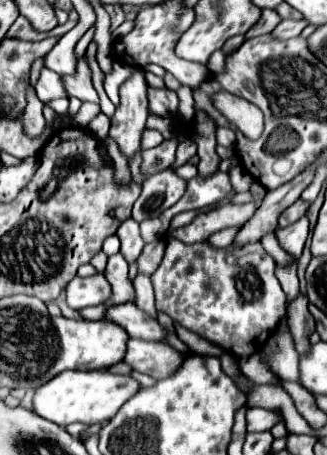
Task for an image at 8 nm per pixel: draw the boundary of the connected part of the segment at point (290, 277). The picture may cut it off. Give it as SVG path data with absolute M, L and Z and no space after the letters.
M296 263L290 265L288 269L278 269L276 275L278 275L278 281L280 281L286 297L288 297L288 301L286 301L286 307L288 307L300 293L298 291L298 277L296 277Z

